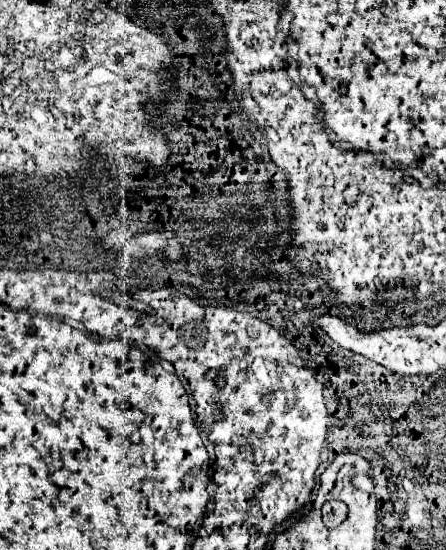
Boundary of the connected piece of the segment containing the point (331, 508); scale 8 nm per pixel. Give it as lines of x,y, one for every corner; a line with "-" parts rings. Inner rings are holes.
329,500
323,504
323,522
327,528
339,526
347,518
347,506
339,500

